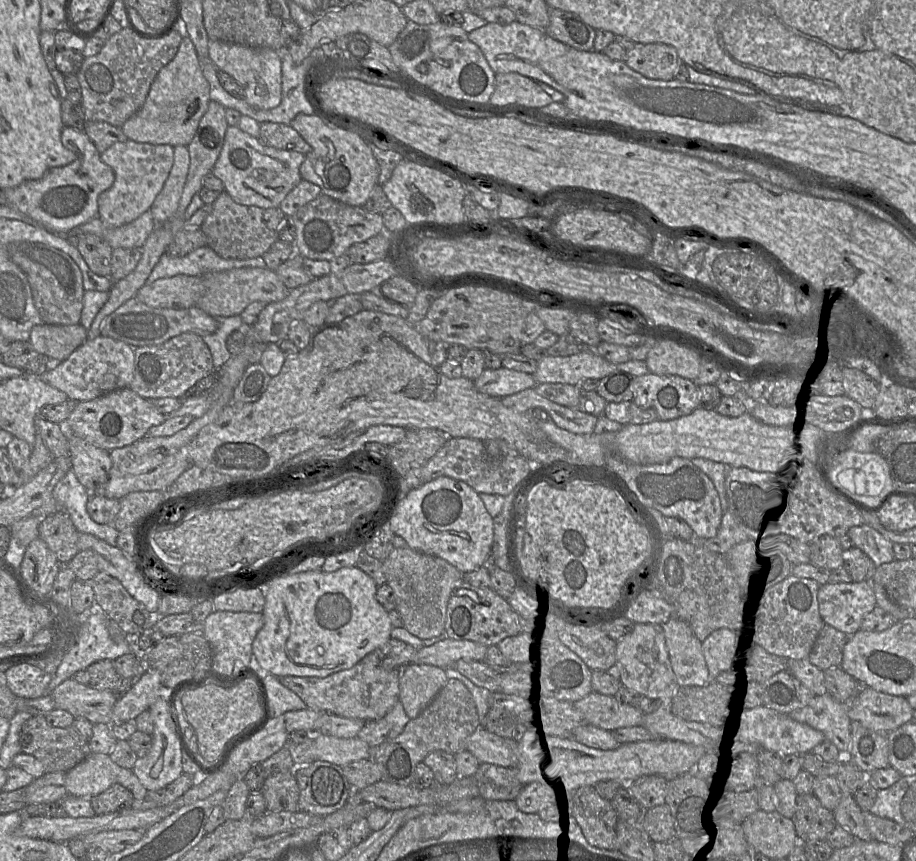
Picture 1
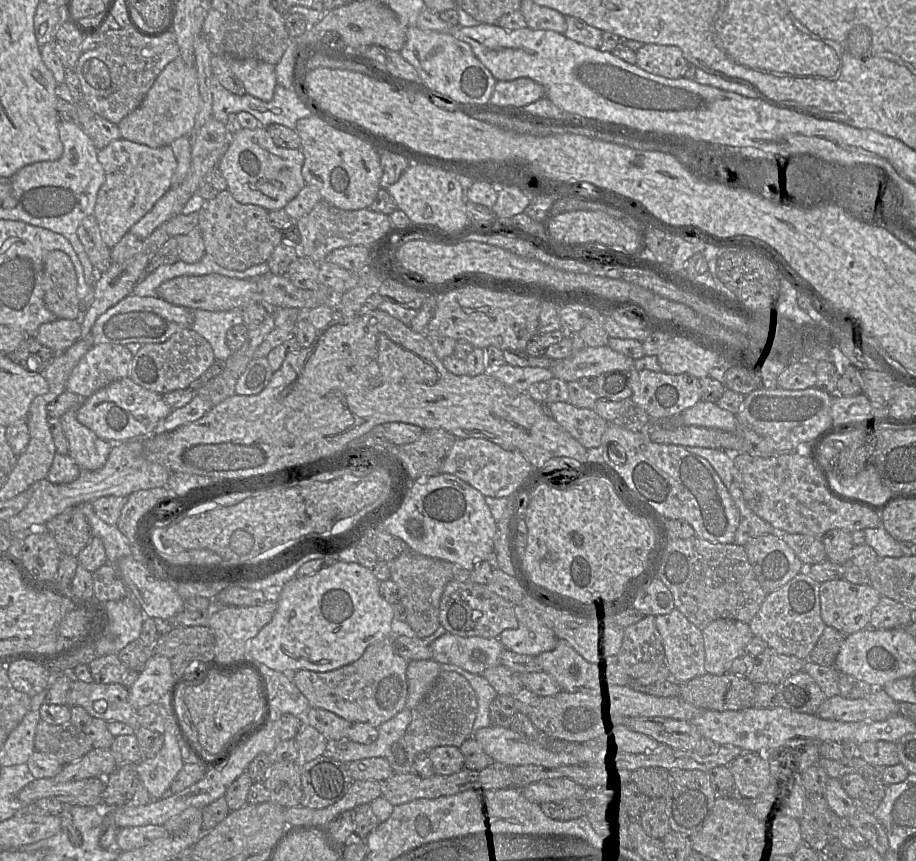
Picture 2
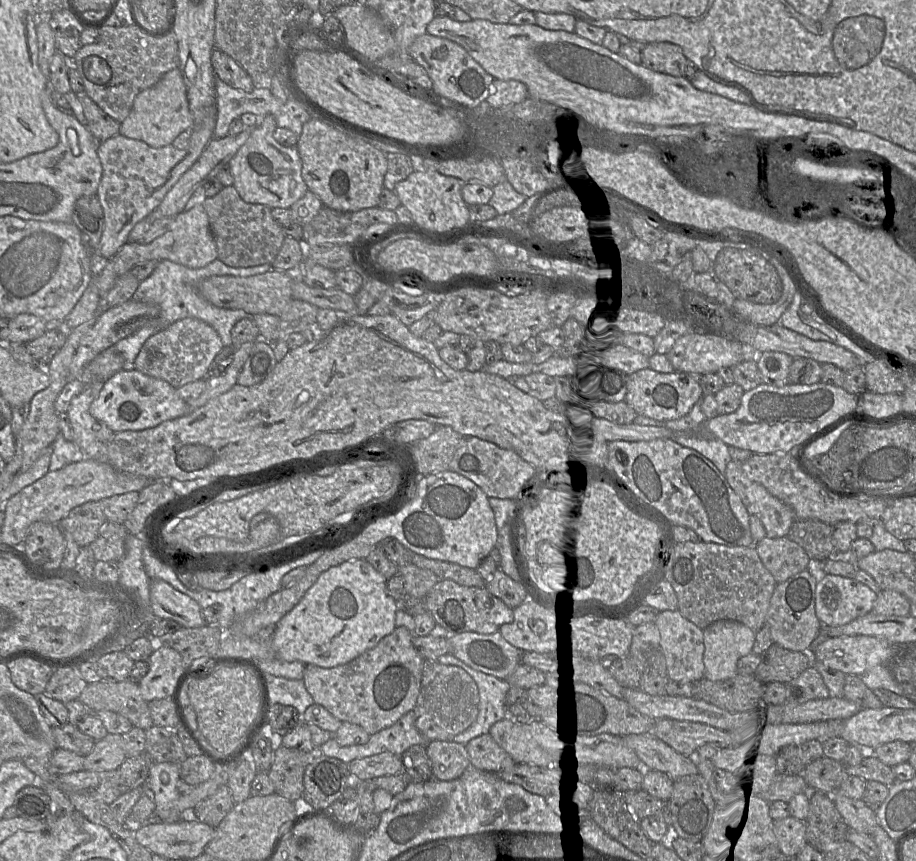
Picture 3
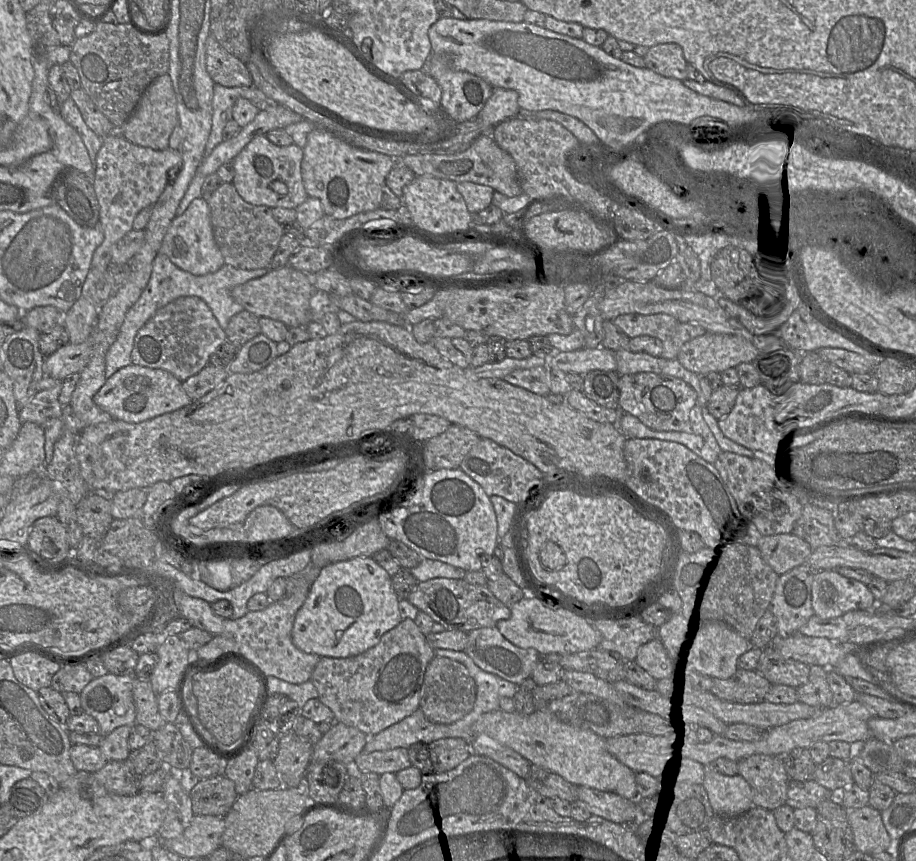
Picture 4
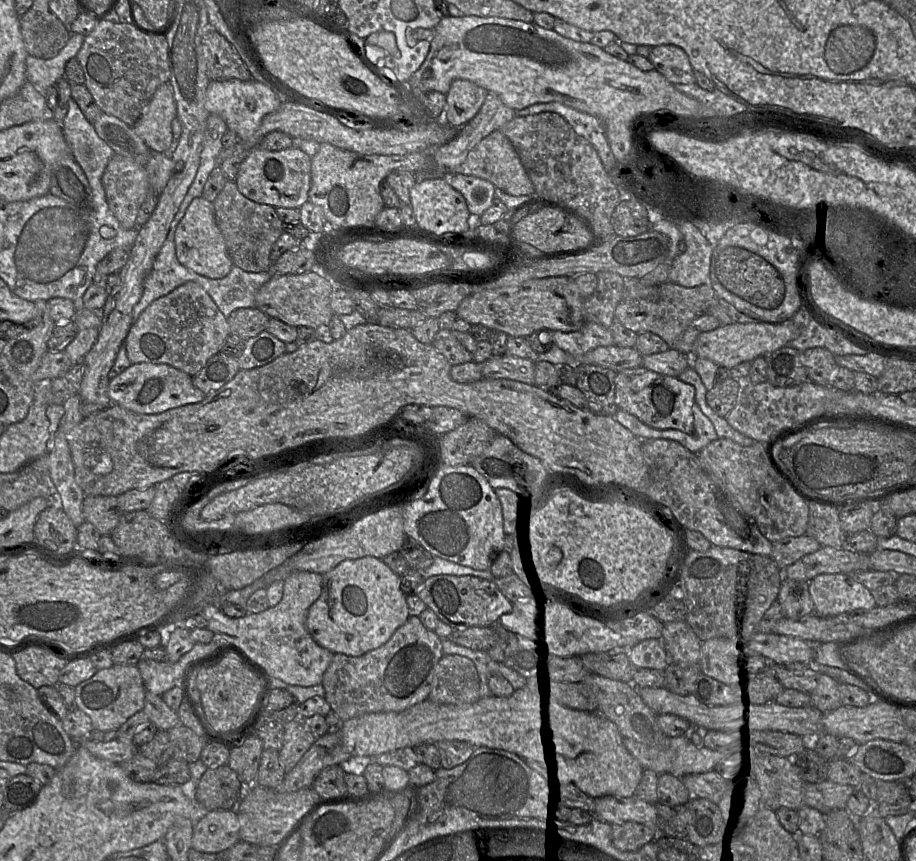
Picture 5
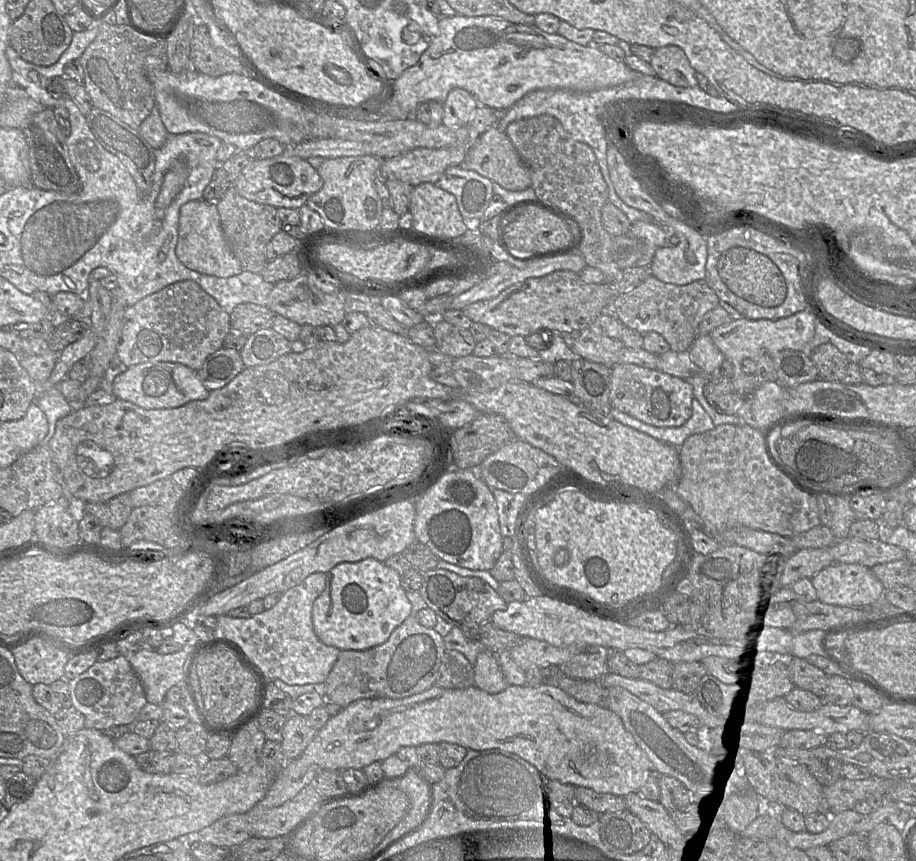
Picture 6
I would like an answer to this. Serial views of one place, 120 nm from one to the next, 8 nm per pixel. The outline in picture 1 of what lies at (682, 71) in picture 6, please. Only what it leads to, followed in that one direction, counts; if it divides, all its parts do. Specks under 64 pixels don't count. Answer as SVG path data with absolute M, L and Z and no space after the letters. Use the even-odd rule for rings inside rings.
M636 43L633 49L627 51L626 64L649 79L673 80L681 63L683 62L679 58L677 50L664 43Z

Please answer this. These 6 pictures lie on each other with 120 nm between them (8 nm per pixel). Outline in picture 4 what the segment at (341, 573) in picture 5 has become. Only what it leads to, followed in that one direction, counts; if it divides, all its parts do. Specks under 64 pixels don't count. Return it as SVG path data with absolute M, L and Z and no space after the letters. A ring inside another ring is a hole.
M355 557L350 560L329 564L321 568L310 586L304 604L297 611L292 642L300 650L320 657L349 658L360 655L376 646L382 636L401 623L397 594L392 587L392 576L372 557Z

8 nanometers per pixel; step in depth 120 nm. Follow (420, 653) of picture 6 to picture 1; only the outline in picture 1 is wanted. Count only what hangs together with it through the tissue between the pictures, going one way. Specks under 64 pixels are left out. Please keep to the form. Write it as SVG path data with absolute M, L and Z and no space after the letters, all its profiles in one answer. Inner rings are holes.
M375 652L367 654L348 670L327 677L283 676L280 683L297 694L308 708L344 718L364 721L379 720L399 701L401 669L385 669L380 666Z

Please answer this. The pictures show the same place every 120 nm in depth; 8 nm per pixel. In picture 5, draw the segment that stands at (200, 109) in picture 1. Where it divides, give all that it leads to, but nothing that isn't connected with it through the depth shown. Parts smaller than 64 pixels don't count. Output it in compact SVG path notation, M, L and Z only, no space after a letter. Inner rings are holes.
M169 81L158 87L133 128L150 150L164 153L173 142L172 121L176 117L177 107Z

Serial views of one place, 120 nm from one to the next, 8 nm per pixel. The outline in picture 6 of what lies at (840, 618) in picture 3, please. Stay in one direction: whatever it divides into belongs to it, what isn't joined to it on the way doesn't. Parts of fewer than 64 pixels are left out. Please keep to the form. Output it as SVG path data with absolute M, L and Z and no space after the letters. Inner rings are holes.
M833 563L811 581L817 599L836 606L869 607L878 602L886 591L872 569L860 564Z

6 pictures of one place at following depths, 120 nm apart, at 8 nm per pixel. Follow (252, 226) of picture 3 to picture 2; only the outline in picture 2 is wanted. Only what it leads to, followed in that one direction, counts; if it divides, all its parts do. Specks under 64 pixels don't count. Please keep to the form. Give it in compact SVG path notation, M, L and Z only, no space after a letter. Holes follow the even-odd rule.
M228 190L218 192L215 198L204 201L198 211L198 228L205 245L205 254L219 266L235 271L267 263L274 249L282 242L280 230L269 224L269 211L252 205L241 204Z

